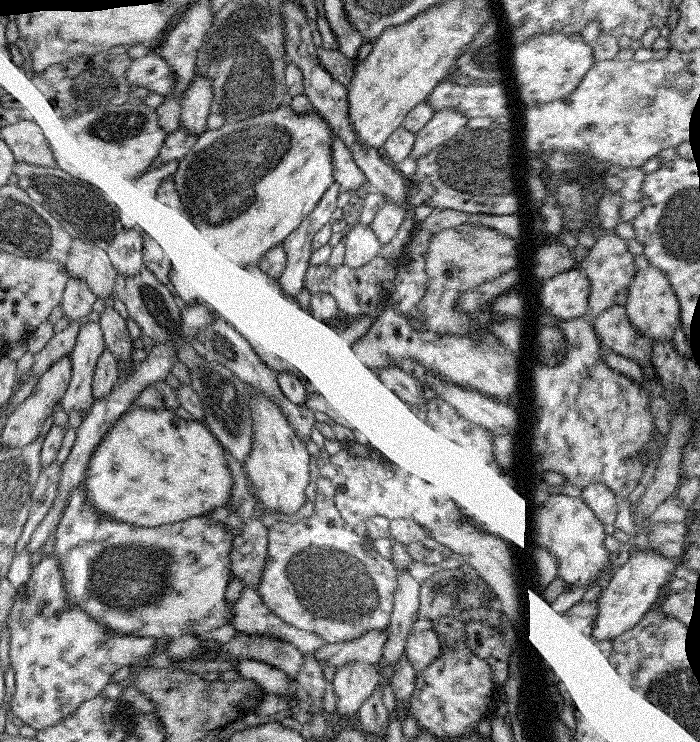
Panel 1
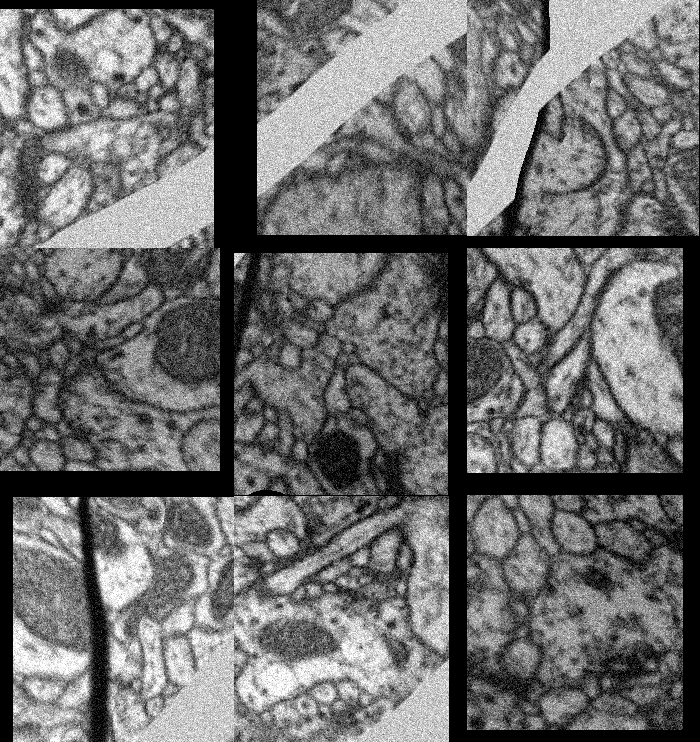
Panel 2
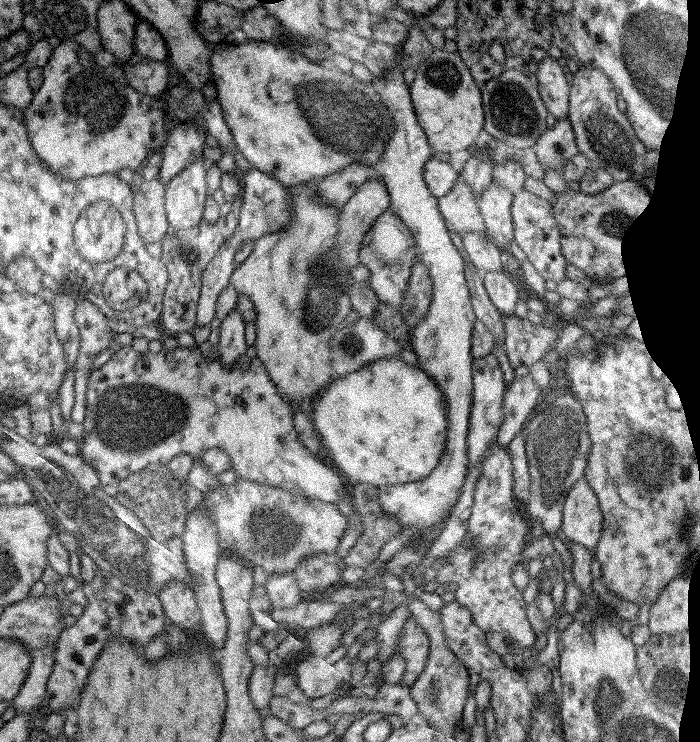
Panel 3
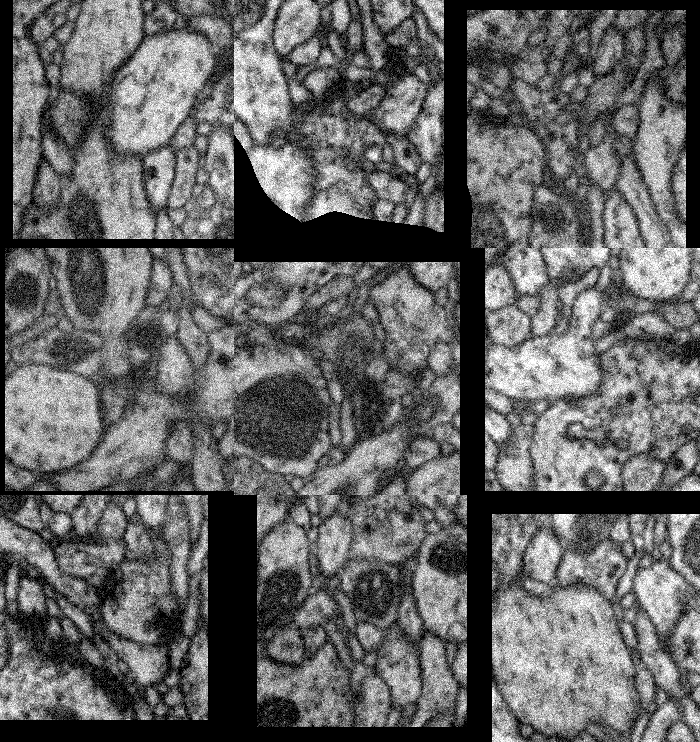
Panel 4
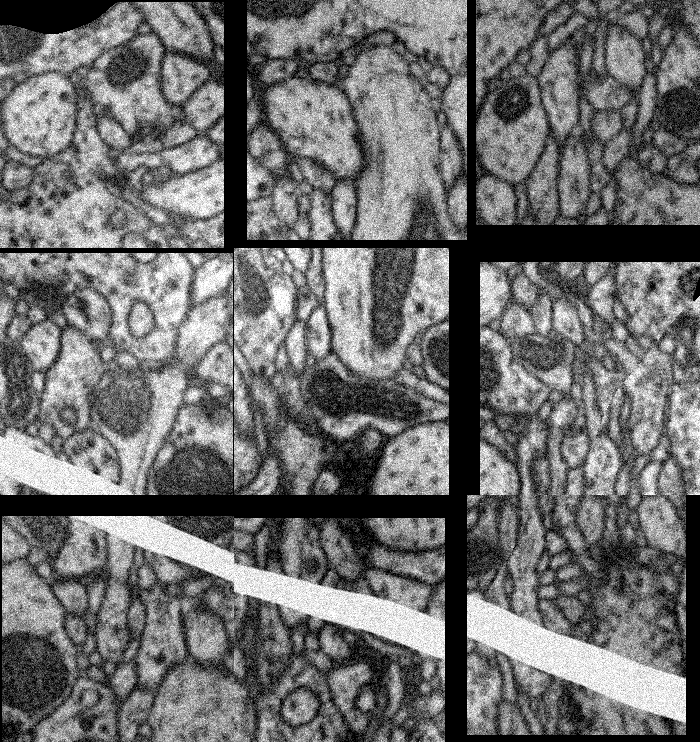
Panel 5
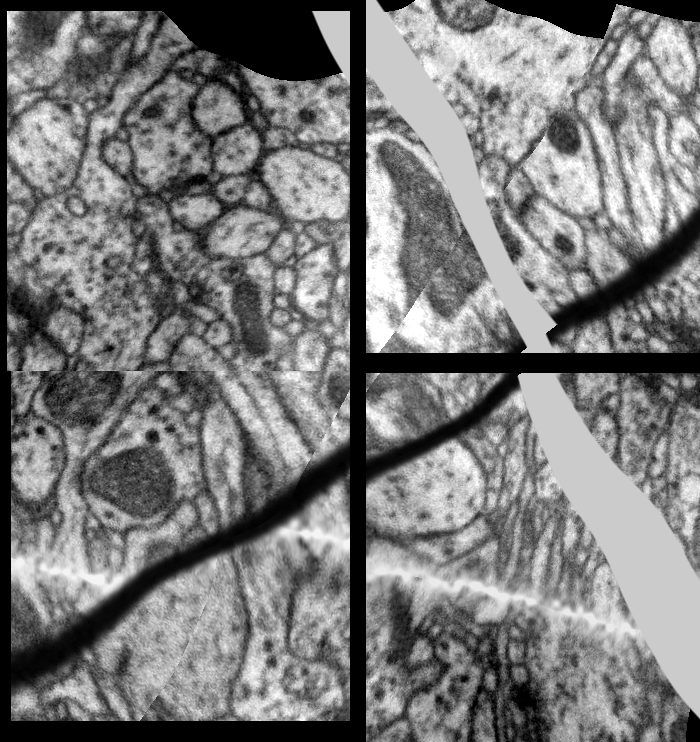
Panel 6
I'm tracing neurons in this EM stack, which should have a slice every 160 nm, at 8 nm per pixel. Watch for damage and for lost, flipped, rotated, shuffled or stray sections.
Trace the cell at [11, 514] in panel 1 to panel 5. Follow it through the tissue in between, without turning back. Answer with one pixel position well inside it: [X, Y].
[671, 487]

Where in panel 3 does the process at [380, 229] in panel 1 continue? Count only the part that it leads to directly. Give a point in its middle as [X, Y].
[150, 219]

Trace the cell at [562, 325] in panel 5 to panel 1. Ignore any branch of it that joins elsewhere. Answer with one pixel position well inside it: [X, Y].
[25, 424]

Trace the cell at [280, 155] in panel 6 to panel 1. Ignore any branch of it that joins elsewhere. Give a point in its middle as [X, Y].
[254, 183]

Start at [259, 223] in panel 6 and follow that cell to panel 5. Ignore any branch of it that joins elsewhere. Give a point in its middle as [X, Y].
[201, 194]

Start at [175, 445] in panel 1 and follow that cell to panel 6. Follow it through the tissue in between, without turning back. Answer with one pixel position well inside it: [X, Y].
[423, 483]

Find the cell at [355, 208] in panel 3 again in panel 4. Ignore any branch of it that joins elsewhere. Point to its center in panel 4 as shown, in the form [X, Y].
[48, 185]

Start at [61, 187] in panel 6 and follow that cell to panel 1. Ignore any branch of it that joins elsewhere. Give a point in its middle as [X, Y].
[546, 65]

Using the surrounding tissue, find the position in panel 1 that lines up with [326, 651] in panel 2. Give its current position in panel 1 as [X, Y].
[385, 493]

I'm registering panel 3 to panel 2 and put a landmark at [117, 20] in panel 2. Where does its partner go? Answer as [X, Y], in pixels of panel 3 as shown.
[25, 526]

